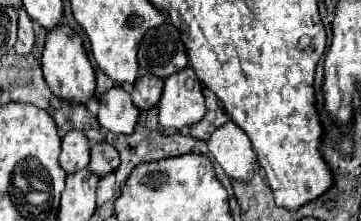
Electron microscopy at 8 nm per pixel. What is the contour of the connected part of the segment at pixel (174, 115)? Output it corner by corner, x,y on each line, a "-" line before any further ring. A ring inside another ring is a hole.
191,66
169,76
165,80
163,96
157,104
159,124
173,130
197,124
205,114
205,100
201,90
201,80

